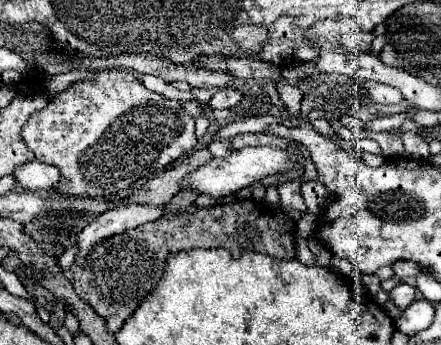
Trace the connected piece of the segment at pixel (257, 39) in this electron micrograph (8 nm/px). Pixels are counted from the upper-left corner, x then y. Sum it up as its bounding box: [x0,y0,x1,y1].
[232,26,268,54]

